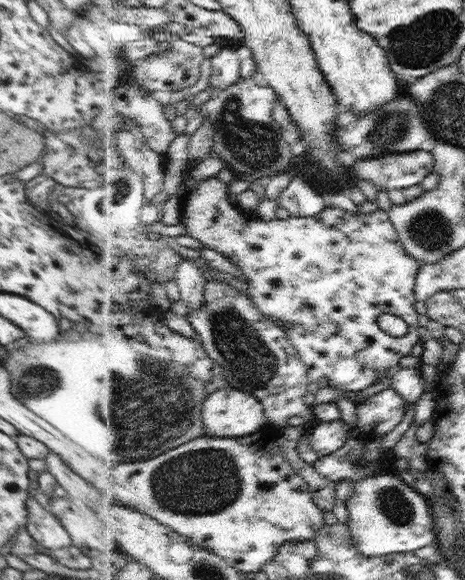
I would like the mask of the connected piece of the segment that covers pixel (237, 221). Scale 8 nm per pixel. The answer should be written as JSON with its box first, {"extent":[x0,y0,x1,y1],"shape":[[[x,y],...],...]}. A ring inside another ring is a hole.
{"extent":[182,177,422,392],"shape":[[[218,177],[194,187],[194,191],[186,195],[183,205],[182,221],[187,234],[228,257],[247,277],[247,296],[252,303],[276,324],[289,323],[286,329],[309,365],[312,381],[327,377],[332,387],[354,392],[372,387],[381,381],[383,373],[395,376],[403,368],[400,361],[413,355],[414,348],[421,341],[414,289],[422,263],[408,253],[389,210],[360,214],[330,206],[316,217],[290,217],[266,224],[259,214],[238,209],[230,196],[230,186]],[[382,313],[403,318],[409,324],[408,333],[401,337],[386,333],[378,323]]]}

